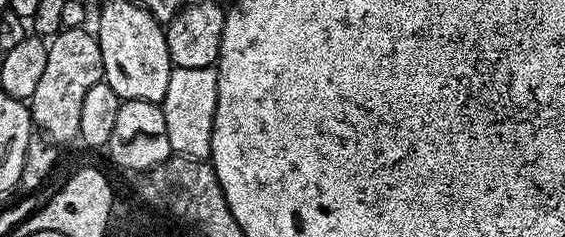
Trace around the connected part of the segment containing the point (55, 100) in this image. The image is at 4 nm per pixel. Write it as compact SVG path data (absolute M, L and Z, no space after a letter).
M62 28L56 37L48 42L47 68L43 70L43 79L39 79L35 87L35 95L31 99L31 112L34 126L41 129L53 141L69 141L79 134L79 119L83 115L83 99L95 83L99 83L105 76L103 67L103 55L97 42L96 36L92 32L88 33L88 28L78 29Z

